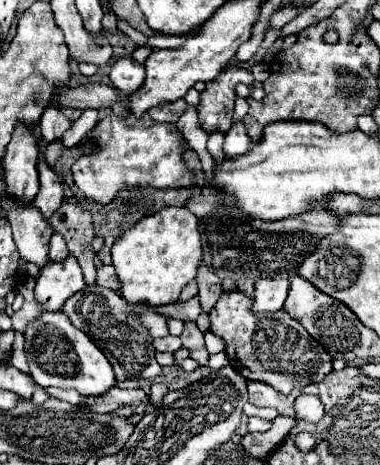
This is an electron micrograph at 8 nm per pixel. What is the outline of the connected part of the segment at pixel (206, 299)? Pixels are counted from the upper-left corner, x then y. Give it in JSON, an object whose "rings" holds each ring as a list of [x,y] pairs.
{"rings":[[[201,264],[197,284],[199,284],[199,300],[203,306],[203,312],[211,312],[211,308],[215,306],[215,302],[223,294],[221,280],[205,264]]]}

